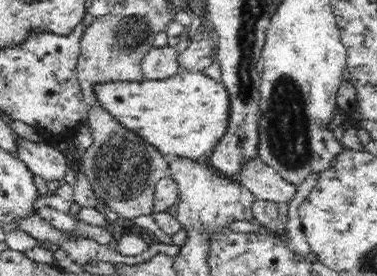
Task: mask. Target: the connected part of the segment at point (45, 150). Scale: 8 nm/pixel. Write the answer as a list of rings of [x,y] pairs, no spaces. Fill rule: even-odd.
[[[22,139],[17,151],[18,157],[26,163],[32,174],[43,183],[61,181],[67,177],[68,167],[63,153],[54,146],[48,146],[43,141],[31,142]]]

